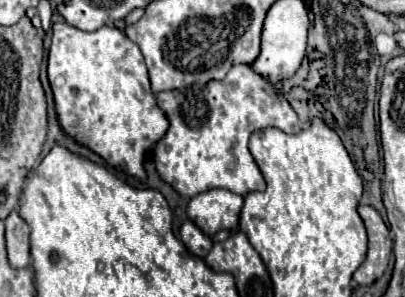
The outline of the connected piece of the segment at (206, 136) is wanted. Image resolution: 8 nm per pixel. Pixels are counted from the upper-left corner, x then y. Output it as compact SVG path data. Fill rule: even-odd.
M236 65L220 81L208 81L204 87L184 91L162 91L156 95L170 127L154 145L154 165L158 175L180 195L192 197L212 187L228 189L238 195L264 191L262 173L248 151L252 131L278 127L284 133L298 133L300 121L290 103L264 77L248 65Z

